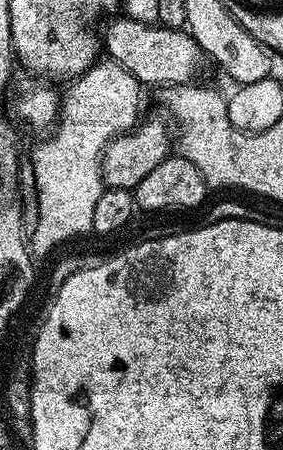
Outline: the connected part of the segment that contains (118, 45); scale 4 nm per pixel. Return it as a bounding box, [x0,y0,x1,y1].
[103,17,203,87]

